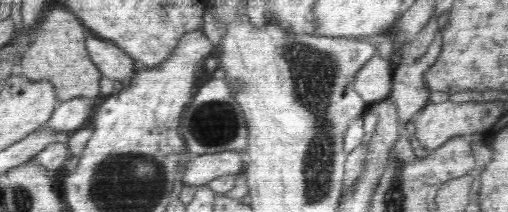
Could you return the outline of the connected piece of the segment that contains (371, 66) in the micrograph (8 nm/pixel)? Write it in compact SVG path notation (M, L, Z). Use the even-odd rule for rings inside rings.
M374 55L354 77L354 91L366 104L375 104L391 94L393 74L389 59Z

